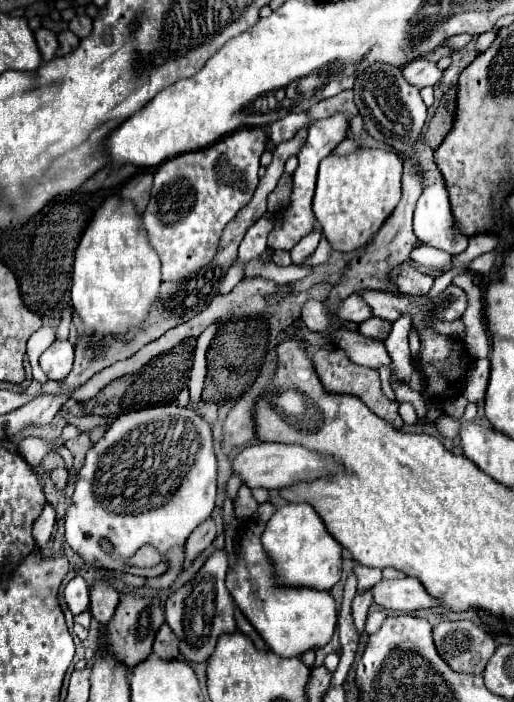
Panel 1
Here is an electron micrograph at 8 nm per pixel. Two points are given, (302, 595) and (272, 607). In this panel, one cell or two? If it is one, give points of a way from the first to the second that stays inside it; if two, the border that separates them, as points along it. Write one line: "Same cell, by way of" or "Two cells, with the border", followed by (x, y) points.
Same cell, by way of (283, 607)

